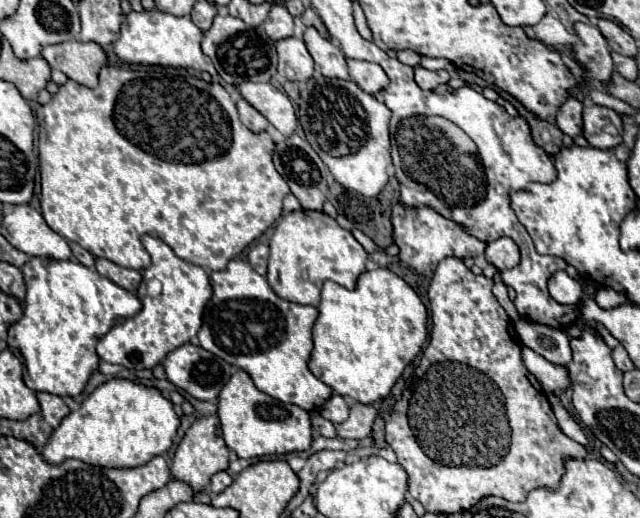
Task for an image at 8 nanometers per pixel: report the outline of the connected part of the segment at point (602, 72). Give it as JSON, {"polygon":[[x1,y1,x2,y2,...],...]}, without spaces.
{"polygon":[[575,23,573,25,575,35,581,39,581,43,573,45,575,61,583,63,585,67,585,77,587,81,595,83,607,83,613,73,613,59,609,53,609,45,601,31,595,25,585,25,585,23]]}

